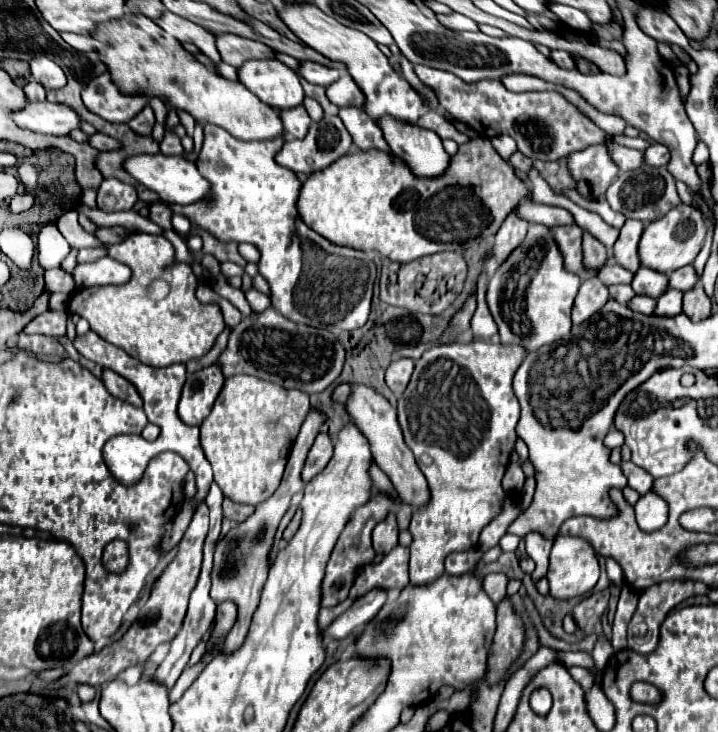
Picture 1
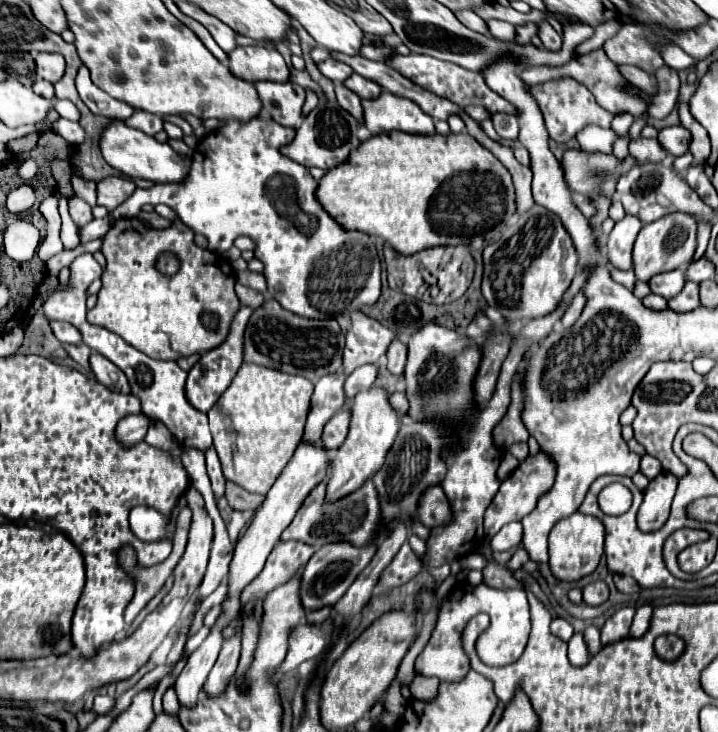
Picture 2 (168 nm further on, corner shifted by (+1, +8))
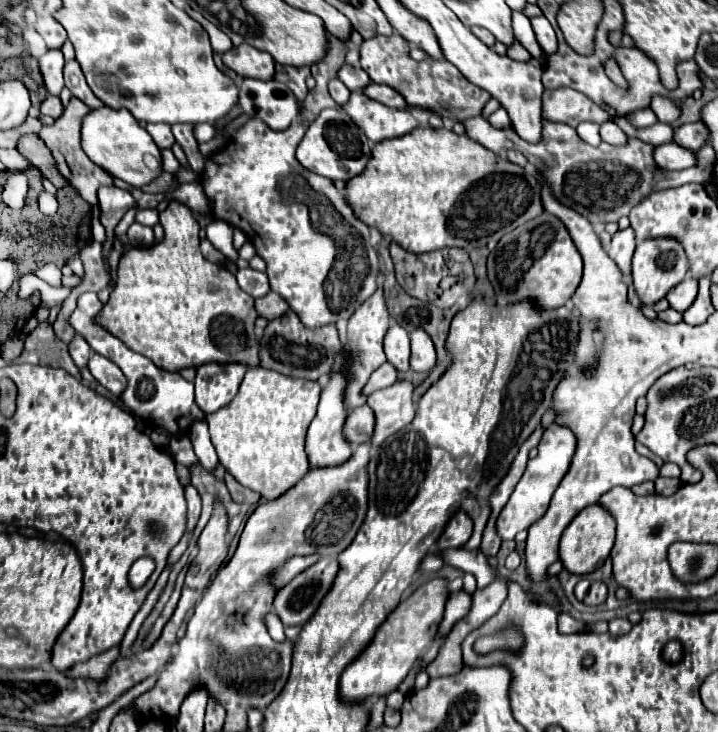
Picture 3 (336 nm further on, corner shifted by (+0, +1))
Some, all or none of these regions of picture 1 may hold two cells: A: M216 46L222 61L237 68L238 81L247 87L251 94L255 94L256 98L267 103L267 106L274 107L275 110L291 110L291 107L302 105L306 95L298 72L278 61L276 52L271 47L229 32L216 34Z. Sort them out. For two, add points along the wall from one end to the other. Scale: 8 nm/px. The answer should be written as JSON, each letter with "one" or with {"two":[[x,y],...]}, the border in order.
{"A":{"two":[[275,58],[250,58],[237,68]]}}

